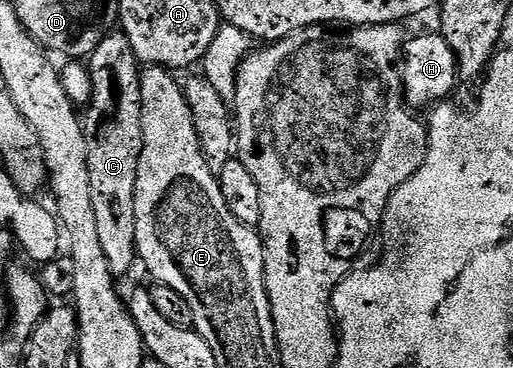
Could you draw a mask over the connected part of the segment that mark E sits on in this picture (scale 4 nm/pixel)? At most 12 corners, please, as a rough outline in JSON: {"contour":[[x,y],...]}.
{"contour":[[141,71],[137,261],[186,301],[252,292],[186,92]]}

